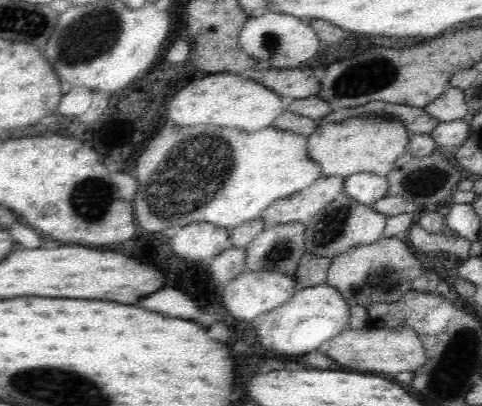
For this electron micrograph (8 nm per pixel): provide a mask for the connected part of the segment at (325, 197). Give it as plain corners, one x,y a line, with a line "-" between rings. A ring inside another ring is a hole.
323,177
303,190
271,202
259,216
267,226
308,221
343,192
345,178

